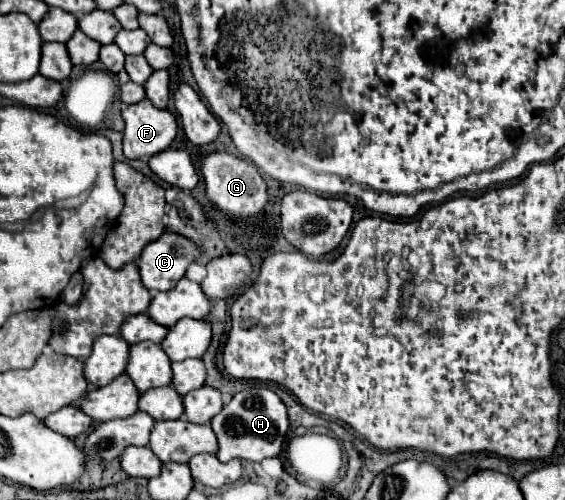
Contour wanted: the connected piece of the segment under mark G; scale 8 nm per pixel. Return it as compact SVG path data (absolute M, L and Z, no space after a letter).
M213 152L207 154L201 162L201 176L205 180L205 194L213 208L221 210L231 220L247 220L263 212L267 204L267 184L263 176L259 174L257 166L225 154L225 152Z

